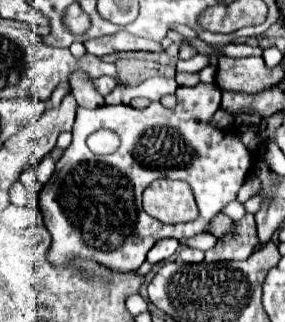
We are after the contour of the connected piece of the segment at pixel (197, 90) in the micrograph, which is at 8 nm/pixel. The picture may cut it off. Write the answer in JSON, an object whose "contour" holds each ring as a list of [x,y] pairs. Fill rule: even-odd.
{"contour":[[[197,83],[193,87],[177,87],[177,105],[173,109],[163,107],[161,103],[151,103],[145,109],[135,109],[131,105],[101,105],[95,109],[77,107],[75,125],[73,125],[73,141],[57,161],[55,177],[43,187],[39,201],[41,213],[45,219],[45,227],[49,229],[53,243],[47,253],[47,261],[51,265],[67,265],[73,257],[91,259],[101,267],[111,271],[135,271],[143,261],[147,251],[165,237],[195,237],[201,231],[207,231],[209,221],[229,203],[235,201],[237,191],[247,179],[247,171],[253,165],[253,155],[249,149],[239,141],[237,135],[217,129],[209,125],[209,119],[219,109],[221,91],[215,83]],[[97,129],[113,129],[121,137],[121,147],[113,155],[95,155],[87,149],[85,139]],[[161,177],[169,179],[183,179],[193,187],[199,219],[191,223],[177,223],[167,225],[159,223],[151,215],[145,213],[141,207],[141,193],[143,189]]]}

